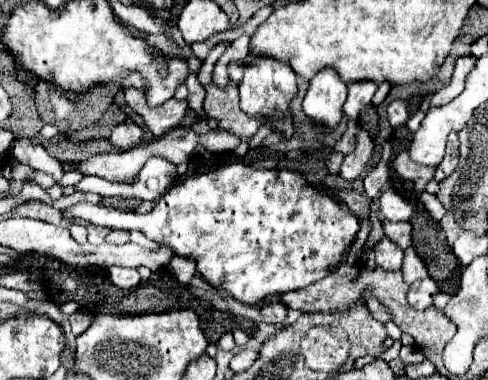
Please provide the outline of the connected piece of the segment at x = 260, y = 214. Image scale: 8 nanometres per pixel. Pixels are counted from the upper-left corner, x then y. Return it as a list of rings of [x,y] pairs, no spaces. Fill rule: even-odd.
[[[244,163],[224,165],[216,171],[188,177],[182,185],[168,189],[150,213],[120,211],[114,207],[104,207],[102,203],[76,203],[64,211],[70,221],[88,221],[92,225],[106,225],[112,229],[140,231],[148,239],[168,245],[174,255],[196,261],[196,271],[212,287],[224,289],[234,299],[256,305],[272,295],[282,295],[286,291],[304,289],[310,283],[326,277],[344,257],[346,249],[352,245],[360,221],[344,209],[334,197],[316,191],[298,171],[290,169],[252,169]]]

